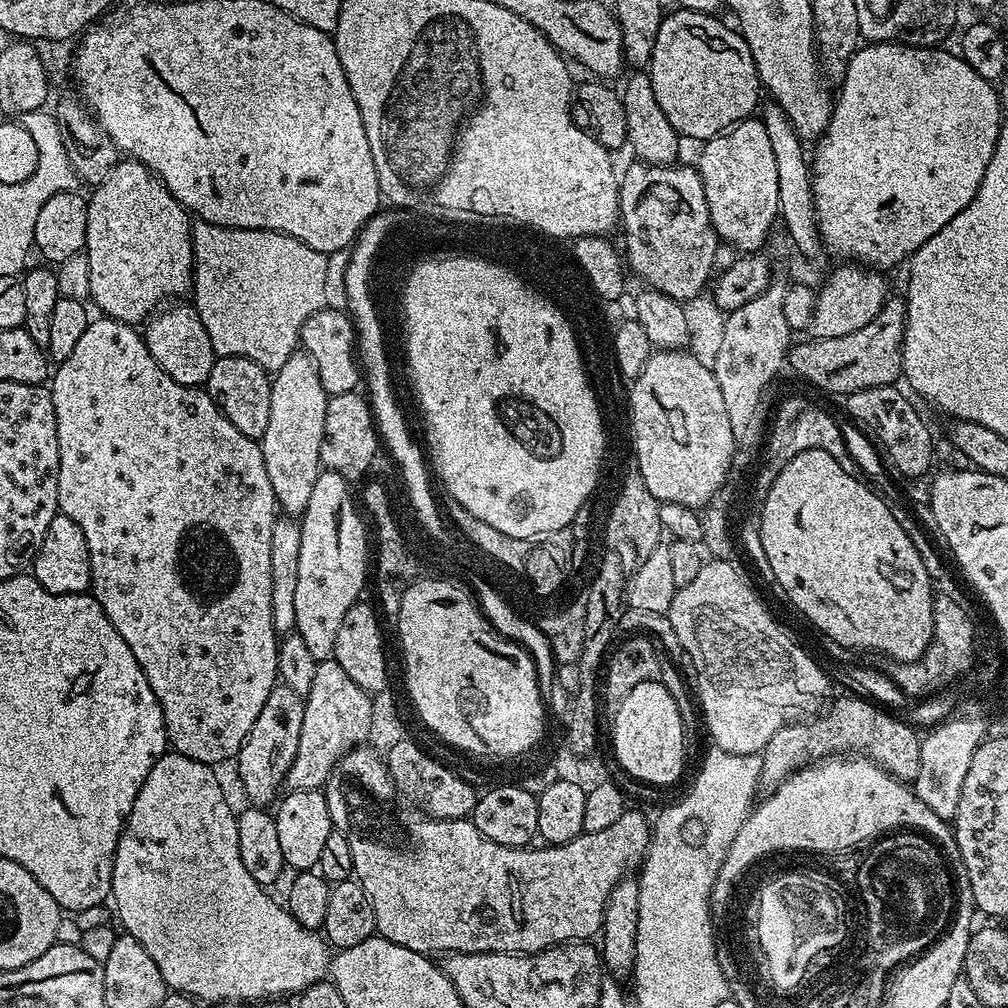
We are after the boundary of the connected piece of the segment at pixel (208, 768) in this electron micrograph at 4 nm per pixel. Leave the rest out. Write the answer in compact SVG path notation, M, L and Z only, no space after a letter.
M175 750L165 751L164 755L154 762L150 774L146 774L146 782L142 782L142 790L138 790L138 798L134 798L134 806L130 810L128 820L120 832L118 846L114 854L114 866L112 867L112 891L111 903L116 903L114 916L122 920L122 926L126 933L133 936L142 946L146 946L146 954L154 958L158 970L162 970L162 978L168 983L173 993L191 996L197 1002L205 1000L208 1004L220 1004L223 1000L261 1000L267 1002L284 996L295 997L306 991L311 984L325 979L328 973L329 945L325 937L313 934L309 929L303 928L287 907L280 904L271 896L265 885L254 882L242 863L242 854L238 854L238 826L236 825L237 813L232 812L228 800L224 797L224 788L216 777L217 769L210 764L203 764L194 758L186 758Z

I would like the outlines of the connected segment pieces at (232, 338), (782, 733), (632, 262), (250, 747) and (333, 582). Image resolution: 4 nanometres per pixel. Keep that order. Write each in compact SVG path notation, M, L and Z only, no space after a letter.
M199 218L192 220L192 262L194 265L194 279L191 295L196 296L194 307L198 318L202 318L202 326L206 326L206 334L210 334L210 346L214 346L217 356L237 356L238 358L250 358L250 362L258 362L265 372L274 374L297 351L300 342L300 331L306 322L319 308L325 307L325 285L327 255L316 252L310 246L306 246L301 240L287 236L281 232L267 232L261 228L223 228L217 224L211 224Z
M863 695L844 696L825 716L808 720L805 724L793 722L782 726L762 753L760 788L771 794L788 781L793 772L799 772L817 760L827 760L841 754L866 754L869 760L892 773L897 780L915 782L918 762L922 759L921 733L907 719L885 710Z
M683 162L668 165L633 163L625 172L623 169L619 177L620 224L622 229L624 228L622 248L626 253L627 267L644 276L643 283L647 287L681 302L692 300L695 296L701 295L713 279L714 254L718 245L716 231L710 222L706 190L702 186L699 171L695 167L687 168Z
M282 682L277 683L276 687L270 690L270 698L266 698L266 706L262 706L254 726L250 726L250 734L240 748L240 755L236 757L234 767L240 775L240 784L244 787L245 794L252 799L249 801L253 805L271 805L281 795L285 787L284 779L294 762L294 754L298 754L298 738L302 734L305 703L305 697L294 694L290 686Z
M321 471L314 490L310 493L308 509L300 520L302 546L298 550L298 587L294 594L294 631L306 641L310 654L317 662L327 660L334 650L334 638L338 638L338 626L346 618L346 610L361 599L360 591L364 588L364 575L370 572L370 552L368 556L368 536L364 533L364 524L356 513L356 504L352 501L349 481L337 472Z

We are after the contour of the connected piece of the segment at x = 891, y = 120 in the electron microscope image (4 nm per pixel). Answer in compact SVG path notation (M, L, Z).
M865 43L857 48L844 69L840 88L840 100L835 101L832 117L824 135L819 137L815 145L816 157L810 160L812 170L812 189L816 203L816 221L820 227L820 239L829 253L837 252L840 258L848 262L859 262L872 270L889 270L895 264L903 265L920 249L954 214L958 214L978 194L978 186L982 182L982 174L986 174L986 166L990 166L990 158L994 154L994 146L1000 133L1000 96L996 93L997 85L991 80L982 78L967 64L963 56L955 51L943 52L943 47L914 48L911 44L873 44Z

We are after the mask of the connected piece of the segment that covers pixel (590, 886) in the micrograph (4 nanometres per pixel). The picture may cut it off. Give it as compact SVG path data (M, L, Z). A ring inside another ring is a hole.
M357 746L341 758L328 776L328 781L324 783L322 791L326 798L326 806L330 806L333 829L337 832L344 832L350 842L352 871L355 879L359 880L362 890L366 890L366 894L374 906L377 933L398 946L406 946L410 950L425 954L436 954L432 952L440 952L439 954L449 952L514 952L527 954L529 952L541 952L547 948L555 948L557 944L591 941L599 933L602 926L602 918L604 917L610 890L614 890L614 886L618 886L620 880L635 873L643 865L650 843L650 820L647 820L642 813L632 812L632 810L625 810L622 818L618 818L618 822L612 823L611 826L606 826L606 830L583 831L578 838L574 838L565 844L539 846L540 848L536 848L537 846L511 848L510 846L502 846L498 842L490 842L490 838L486 838L482 834L482 830L478 830L478 826L472 824L471 819L434 820L425 815L419 807L411 806L412 808L407 808L404 804L396 804L398 789L392 780L392 776L388 773L388 765L381 757L379 760L368 749L368 746Z

